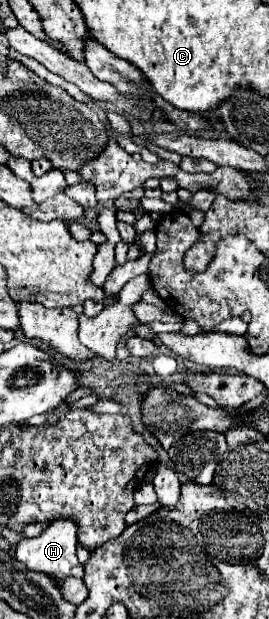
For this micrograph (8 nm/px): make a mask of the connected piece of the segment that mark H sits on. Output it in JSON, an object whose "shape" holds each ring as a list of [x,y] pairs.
{"shape":[[[55,520],[51,522],[37,538],[21,538],[17,544],[17,560],[23,562],[29,570],[35,572],[45,572],[51,574],[55,578],[67,578],[67,576],[77,576],[83,578],[83,566],[79,564],[77,556],[75,556],[75,548],[77,548],[77,526],[71,520]]]}

